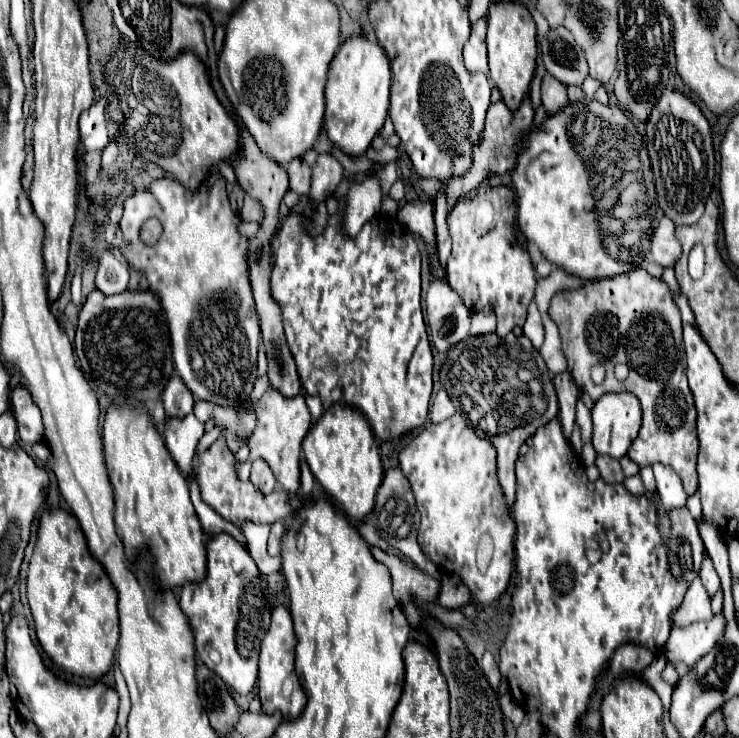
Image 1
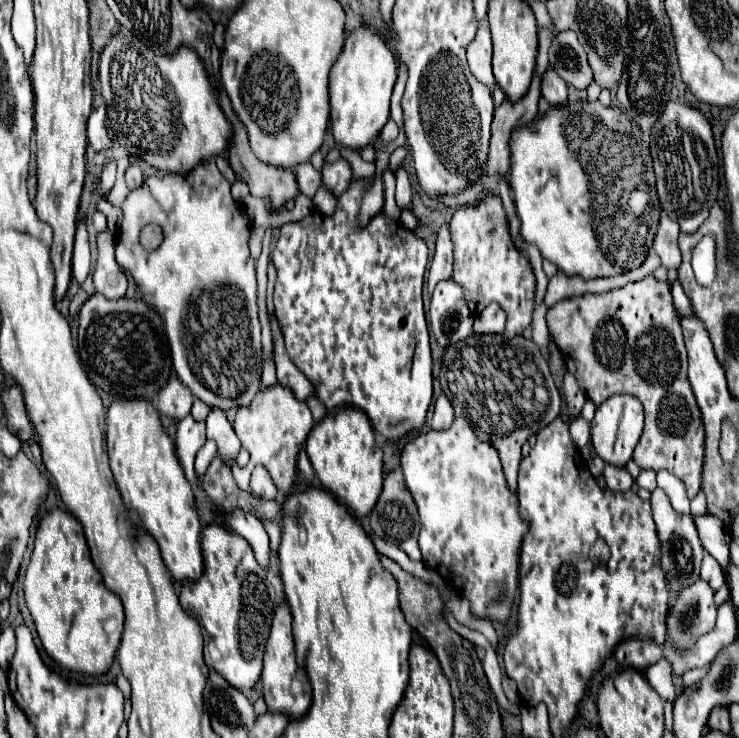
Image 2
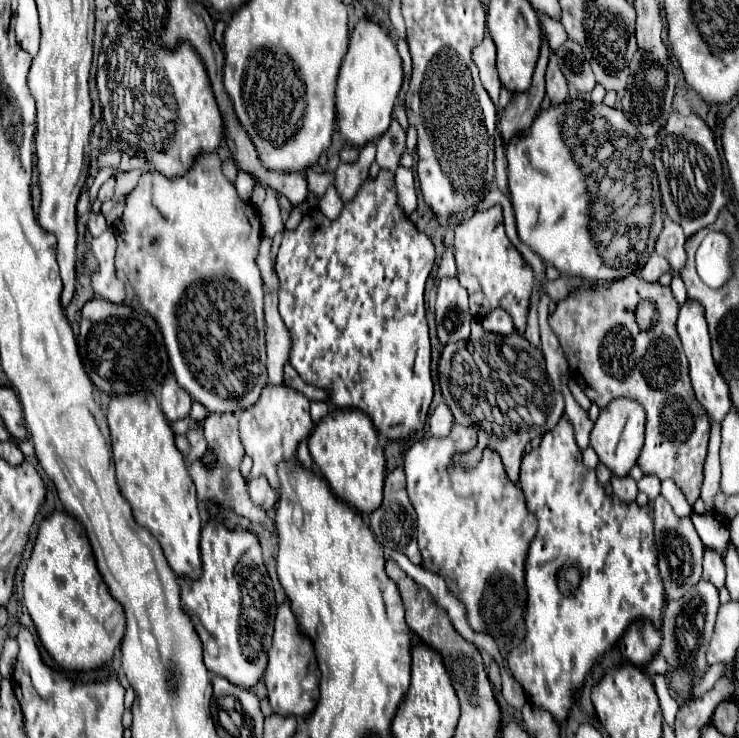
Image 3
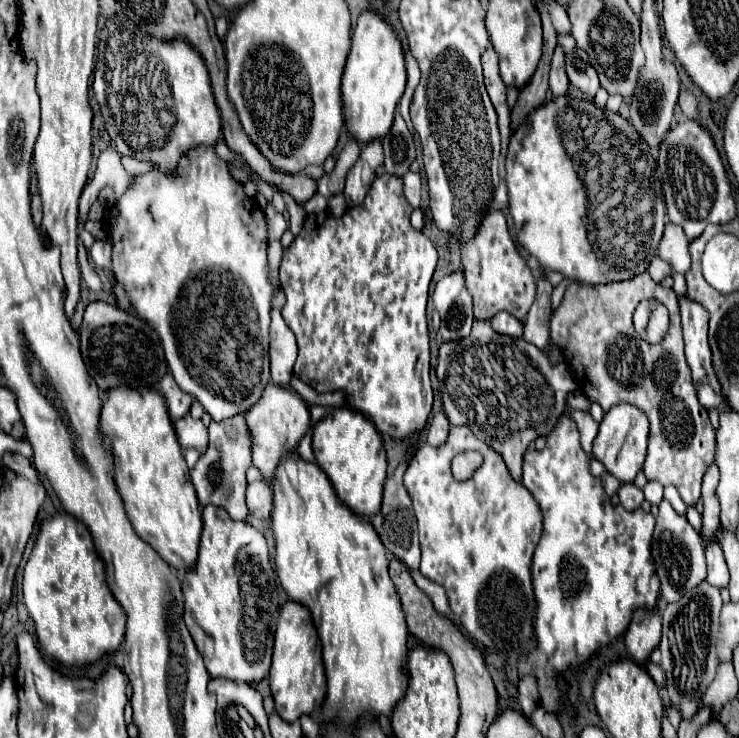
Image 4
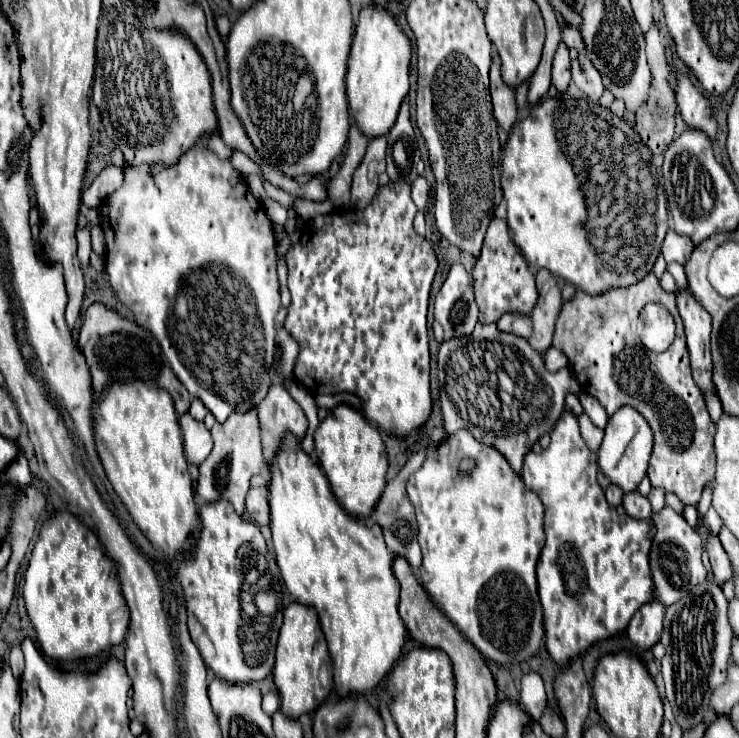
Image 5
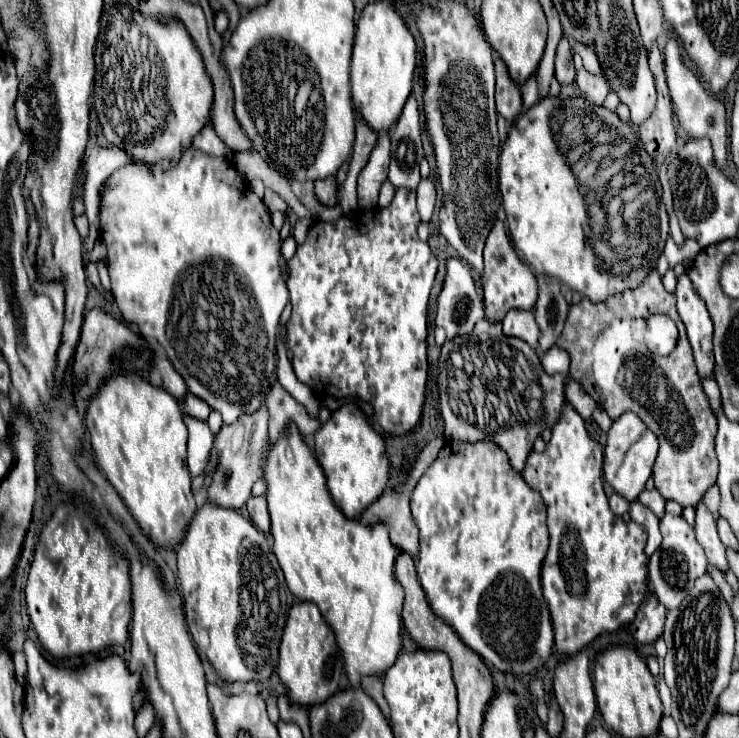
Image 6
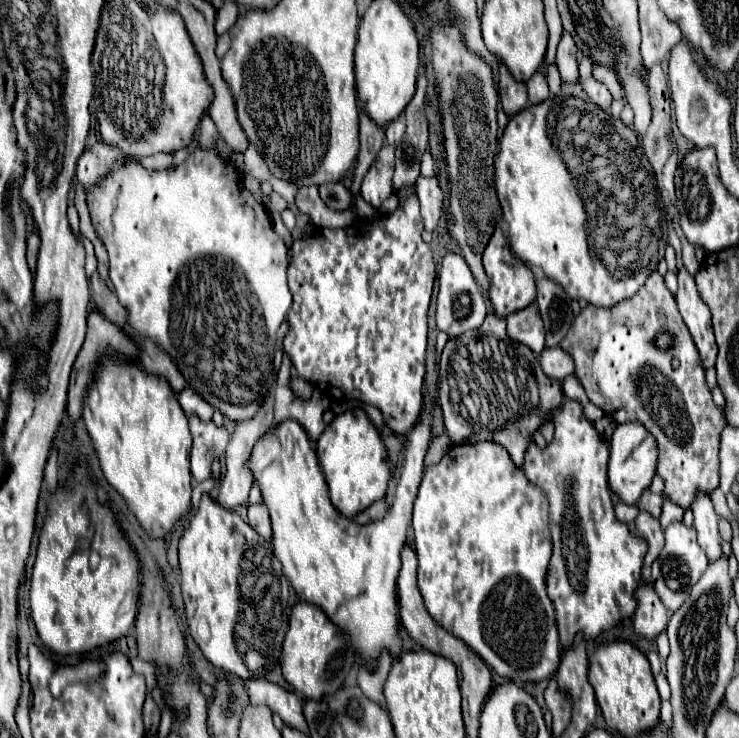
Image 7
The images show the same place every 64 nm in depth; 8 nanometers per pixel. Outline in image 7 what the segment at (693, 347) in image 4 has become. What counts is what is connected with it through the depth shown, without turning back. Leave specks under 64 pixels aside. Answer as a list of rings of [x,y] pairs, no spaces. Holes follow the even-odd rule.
[[[686,268],[678,270],[678,294],[676,294],[678,310],[696,342],[696,348],[702,358],[702,366],[708,368],[716,362],[716,342],[714,342],[714,330],[708,306],[704,300],[700,300],[694,274],[690,274]]]

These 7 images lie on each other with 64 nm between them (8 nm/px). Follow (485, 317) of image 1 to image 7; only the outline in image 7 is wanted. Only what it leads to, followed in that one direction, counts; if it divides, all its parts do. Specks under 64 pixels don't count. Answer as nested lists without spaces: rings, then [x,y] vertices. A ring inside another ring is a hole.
[[[530,304],[522,312],[514,312],[506,316],[506,324],[508,324],[508,336],[512,340],[526,344],[536,354],[540,354],[546,348],[544,322],[540,320],[540,312],[536,304]]]

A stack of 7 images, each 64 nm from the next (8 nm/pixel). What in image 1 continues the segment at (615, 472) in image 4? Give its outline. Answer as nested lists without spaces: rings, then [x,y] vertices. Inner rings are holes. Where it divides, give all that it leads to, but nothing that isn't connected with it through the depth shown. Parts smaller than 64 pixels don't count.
[[[628,392],[606,394],[598,402],[594,402],[594,408],[592,408],[592,422],[594,422],[592,444],[594,444],[594,450],[598,454],[614,456],[616,460],[620,460],[622,456],[628,454],[628,448],[636,440],[638,430],[640,430],[640,420],[642,420],[642,412],[640,412],[640,402],[636,400],[636,396],[632,396]]]

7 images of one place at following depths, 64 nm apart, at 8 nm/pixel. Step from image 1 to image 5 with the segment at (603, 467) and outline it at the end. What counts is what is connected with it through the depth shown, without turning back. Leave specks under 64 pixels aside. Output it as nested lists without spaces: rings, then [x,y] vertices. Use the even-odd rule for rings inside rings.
[[[638,492],[624,494],[624,510],[628,512],[628,516],[652,524],[652,508],[650,508],[646,496],[642,496]]]

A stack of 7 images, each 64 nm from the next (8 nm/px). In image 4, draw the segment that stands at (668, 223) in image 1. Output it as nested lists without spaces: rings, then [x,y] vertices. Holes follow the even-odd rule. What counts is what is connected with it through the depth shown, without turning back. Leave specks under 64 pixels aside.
[[[666,224],[664,236],[658,246],[658,256],[666,260],[676,272],[684,274],[690,268],[690,252],[688,252],[688,236],[684,236],[684,230],[674,224]]]

